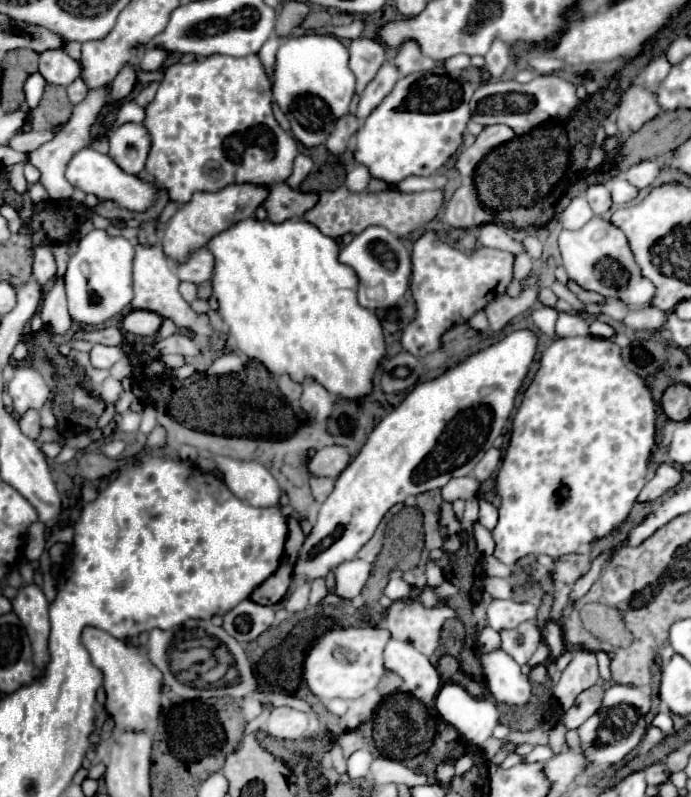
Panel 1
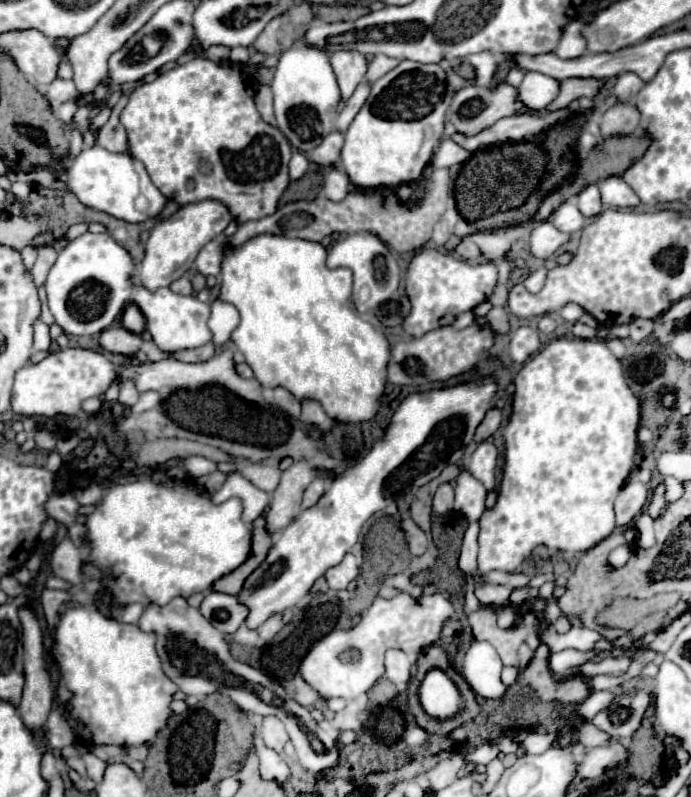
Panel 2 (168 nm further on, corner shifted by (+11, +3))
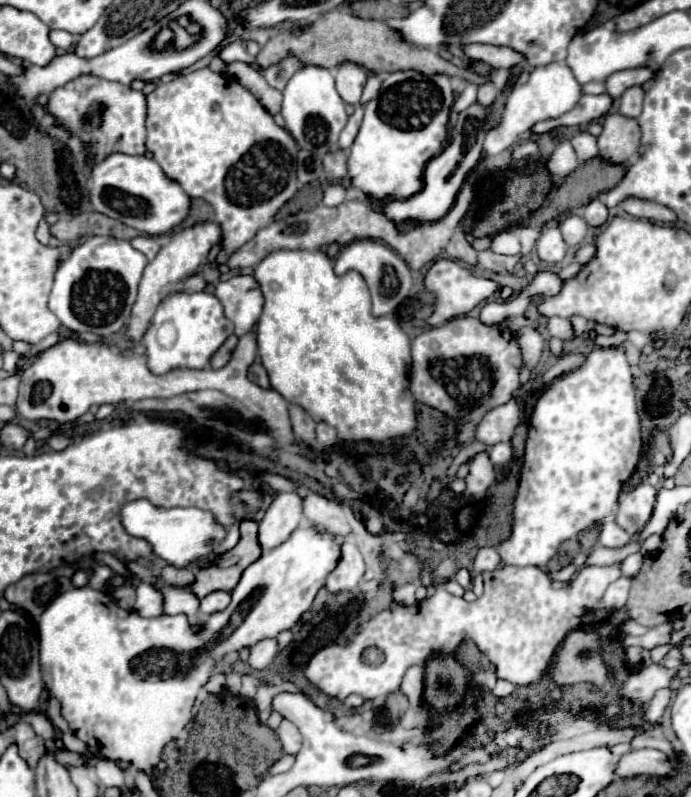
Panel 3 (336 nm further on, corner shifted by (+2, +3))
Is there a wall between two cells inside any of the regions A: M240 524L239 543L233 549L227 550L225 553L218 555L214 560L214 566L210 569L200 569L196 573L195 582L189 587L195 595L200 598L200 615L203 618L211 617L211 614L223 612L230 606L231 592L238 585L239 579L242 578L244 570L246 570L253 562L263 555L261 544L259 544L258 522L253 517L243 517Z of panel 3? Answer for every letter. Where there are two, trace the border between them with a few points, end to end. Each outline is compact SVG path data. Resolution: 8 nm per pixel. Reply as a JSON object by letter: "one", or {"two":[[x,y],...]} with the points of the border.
{"A":{"two":[[230,592],[218,590],[208,593],[200,599]]}}

